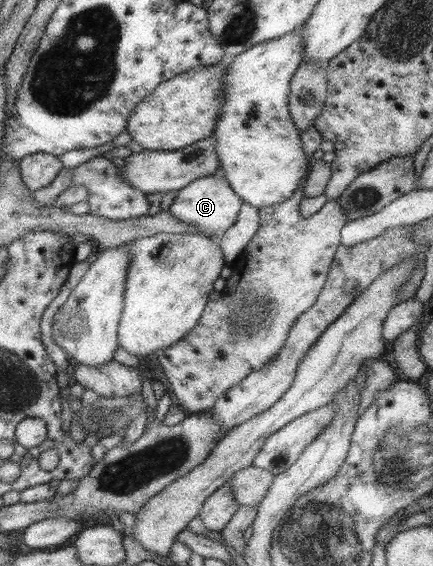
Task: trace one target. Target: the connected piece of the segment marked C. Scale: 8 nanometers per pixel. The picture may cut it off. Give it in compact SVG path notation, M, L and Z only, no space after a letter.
M218 173L199 177L179 189L168 210L176 220L182 220L183 224L198 228L200 234L217 240L235 222L242 204L243 201L232 191L226 178Z

